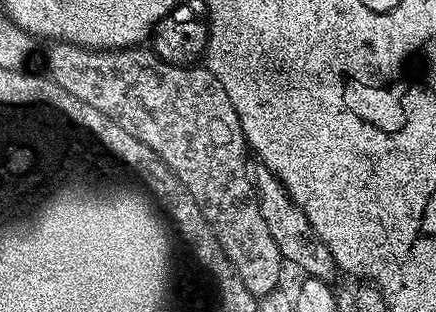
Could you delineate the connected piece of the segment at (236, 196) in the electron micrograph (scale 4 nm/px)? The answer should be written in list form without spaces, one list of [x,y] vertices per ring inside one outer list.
[[[57,42],[47,54],[47,66],[51,69],[50,81],[56,82],[65,92],[77,96],[97,112],[103,112],[129,135],[153,148],[157,156],[173,171],[177,180],[195,197],[205,220],[217,236],[225,256],[231,261],[235,273],[241,276],[245,288],[256,296],[272,293],[280,285],[285,261],[278,251],[276,241],[269,234],[268,225],[258,207],[256,189],[249,173],[249,147],[243,129],[225,96],[225,88],[203,64],[174,66],[155,55],[154,49],[128,48],[126,50],[88,50],[72,42]]]

